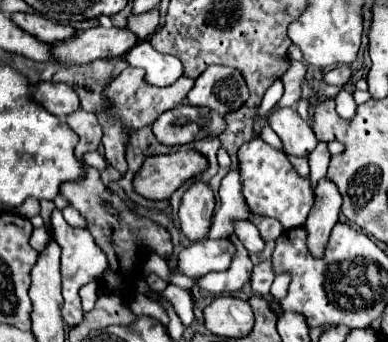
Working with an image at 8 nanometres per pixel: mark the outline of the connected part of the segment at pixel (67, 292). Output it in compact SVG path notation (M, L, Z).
M59 209L53 211L51 223L53 223L53 235L55 235L57 243L63 249L63 253L61 253L61 287L63 287L63 299L65 299L65 303L63 303L63 309L61 309L61 317L63 317L63 321L67 325L79 325L83 321L83 309L81 309L79 289L85 283L97 281L95 277L103 277L103 273L109 269L109 261L107 261L107 255L103 253L103 249L95 243L95 239L89 233L89 229L67 225Z

